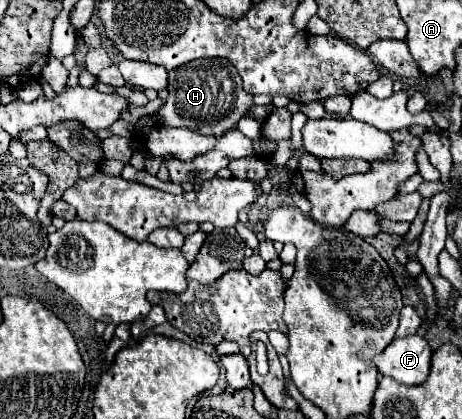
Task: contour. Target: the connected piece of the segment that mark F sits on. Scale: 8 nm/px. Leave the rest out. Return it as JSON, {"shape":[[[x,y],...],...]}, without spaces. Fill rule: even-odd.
{"shape":[[[412,335],[394,339],[380,355],[374,357],[374,363],[382,375],[388,375],[404,385],[420,385],[428,379],[430,373],[432,349],[426,337]]]}

